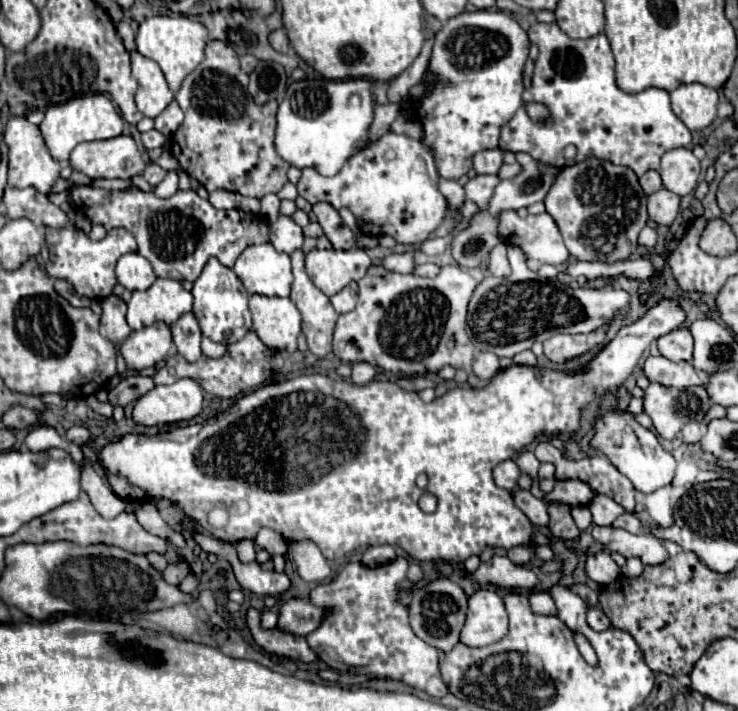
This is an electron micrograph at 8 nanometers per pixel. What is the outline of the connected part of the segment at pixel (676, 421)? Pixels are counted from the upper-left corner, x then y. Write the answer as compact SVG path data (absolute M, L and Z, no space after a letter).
M652 382L646 388L644 412L652 418L654 428L666 440L676 438L686 422L702 422L708 410L710 398L704 386L666 388L658 382Z

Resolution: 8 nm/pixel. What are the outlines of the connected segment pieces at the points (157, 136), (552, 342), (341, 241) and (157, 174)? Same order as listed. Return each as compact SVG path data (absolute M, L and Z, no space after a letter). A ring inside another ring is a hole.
M150 130L150 132L144 132L144 134L142 134L142 144L144 144L148 150L160 148L160 146L164 146L164 144L168 144L168 142L170 142L170 138L164 136L164 134L158 132L158 130Z
M602 326L590 334L558 334L558 336L552 336L544 342L544 354L550 362L564 364L576 356L588 354L594 346L602 344L602 340L606 338L606 332L608 332L608 326Z
M318 202L314 208L314 214L318 216L318 222L326 234L326 238L332 242L336 250L352 250L354 248L354 234L352 230L342 222L338 210L334 210L326 202Z
M148 162L142 176L148 180L148 184L150 184L152 188L156 188L156 186L162 182L162 178L166 176L166 170L162 170L162 168L160 168L158 164L154 164L154 162Z

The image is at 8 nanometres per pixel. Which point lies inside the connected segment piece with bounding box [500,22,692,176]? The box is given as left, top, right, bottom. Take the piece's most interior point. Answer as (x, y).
(574, 79)

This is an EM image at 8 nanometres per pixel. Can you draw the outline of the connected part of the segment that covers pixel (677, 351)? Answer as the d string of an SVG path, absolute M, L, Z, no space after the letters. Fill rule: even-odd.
M676 328L674 332L668 332L666 336L658 338L658 350L668 360L692 360L692 334L688 328Z

